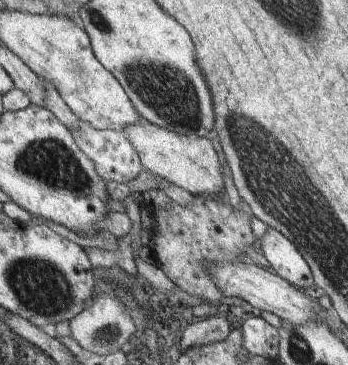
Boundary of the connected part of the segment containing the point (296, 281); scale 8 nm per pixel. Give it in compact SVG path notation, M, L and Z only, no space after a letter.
M268 227L266 234L259 240L258 251L283 280L298 290L315 292L313 270L306 264L300 250L288 237L278 230Z

